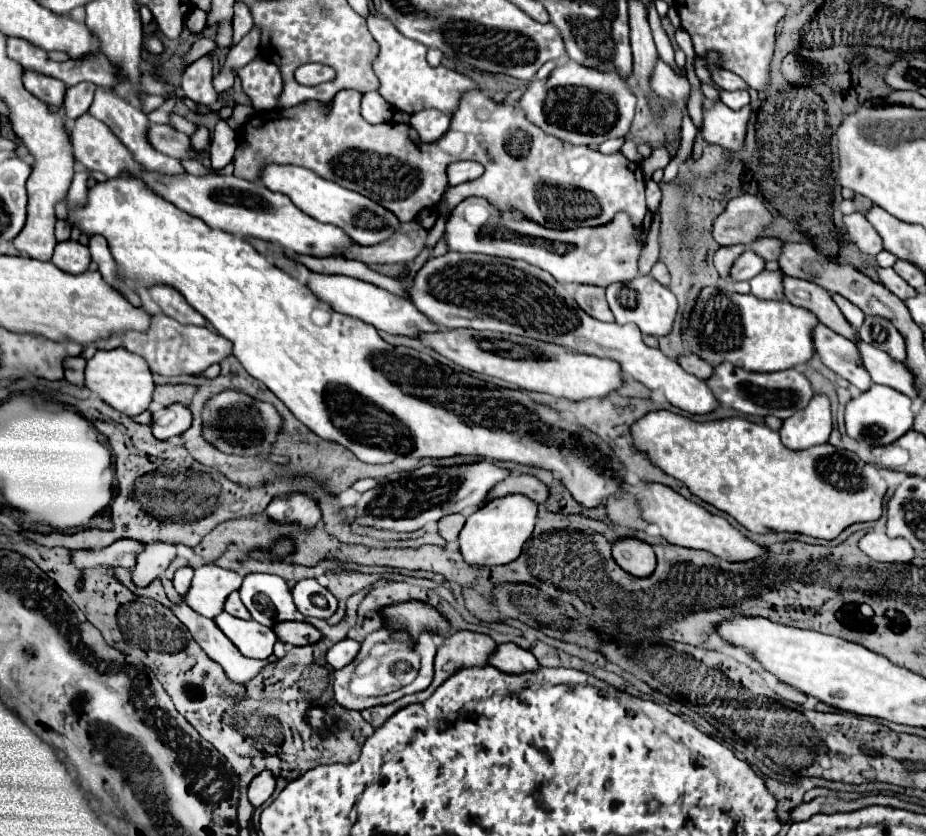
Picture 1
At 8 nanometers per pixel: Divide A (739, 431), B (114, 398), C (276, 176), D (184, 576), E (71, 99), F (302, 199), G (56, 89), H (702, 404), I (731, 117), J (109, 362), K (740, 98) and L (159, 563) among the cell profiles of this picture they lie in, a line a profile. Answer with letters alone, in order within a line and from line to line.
A
B J
C F
D
E
G
H
I
K
L

